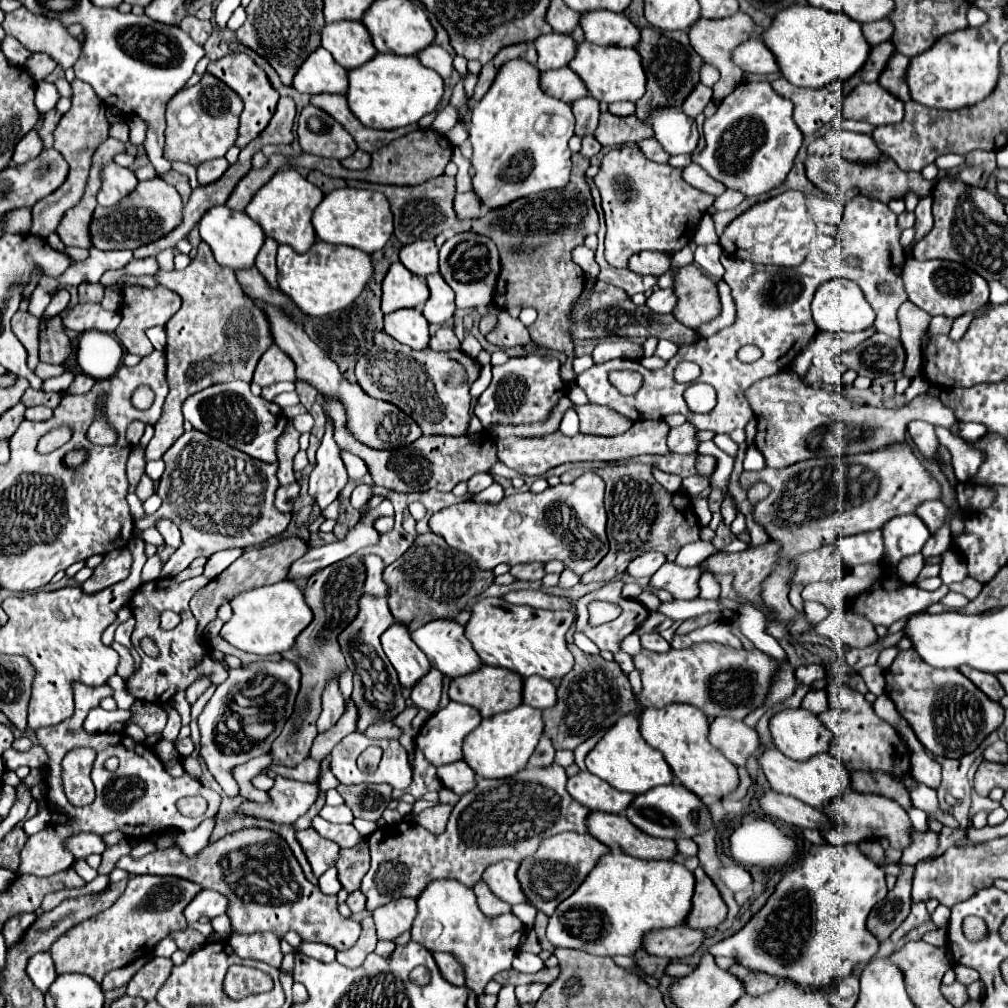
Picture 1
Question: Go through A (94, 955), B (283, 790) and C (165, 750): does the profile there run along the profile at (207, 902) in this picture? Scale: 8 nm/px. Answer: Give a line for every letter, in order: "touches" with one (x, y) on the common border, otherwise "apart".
A: touches (189, 904)
B: apart
C: apart

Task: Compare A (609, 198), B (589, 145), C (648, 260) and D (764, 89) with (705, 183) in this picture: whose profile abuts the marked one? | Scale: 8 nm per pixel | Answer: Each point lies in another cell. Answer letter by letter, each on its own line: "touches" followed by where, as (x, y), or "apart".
A: touches (696, 187)
B: apart
C: apart
D: touches (710, 175)

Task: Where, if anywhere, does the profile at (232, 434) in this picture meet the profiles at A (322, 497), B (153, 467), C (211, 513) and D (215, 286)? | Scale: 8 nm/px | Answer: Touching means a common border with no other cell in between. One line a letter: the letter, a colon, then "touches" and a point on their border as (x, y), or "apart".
A: apart
B: apart
C: touches (233, 447)
D: touches (206, 388)

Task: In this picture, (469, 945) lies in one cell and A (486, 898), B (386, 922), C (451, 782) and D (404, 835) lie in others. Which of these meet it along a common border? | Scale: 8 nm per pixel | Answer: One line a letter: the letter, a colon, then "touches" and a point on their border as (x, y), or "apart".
A: touches (482, 911)
B: touches (416, 914)
C: apart
D: touches (443, 878)

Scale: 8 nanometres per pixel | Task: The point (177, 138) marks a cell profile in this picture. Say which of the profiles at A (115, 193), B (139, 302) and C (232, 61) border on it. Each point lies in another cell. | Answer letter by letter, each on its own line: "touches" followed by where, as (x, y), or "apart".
A: apart
B: apart
C: touches (236, 94)

